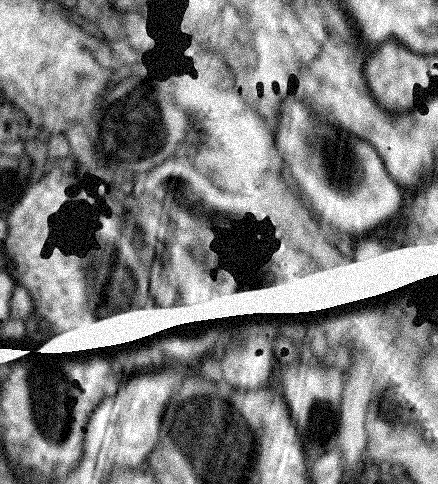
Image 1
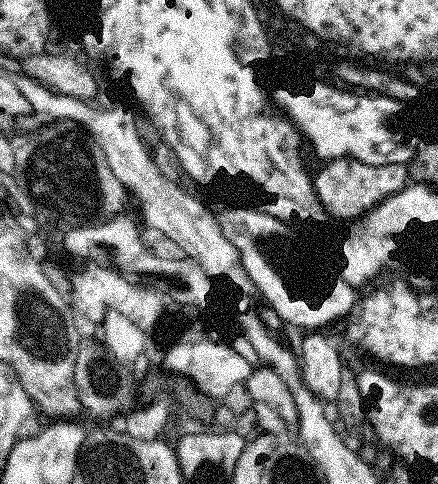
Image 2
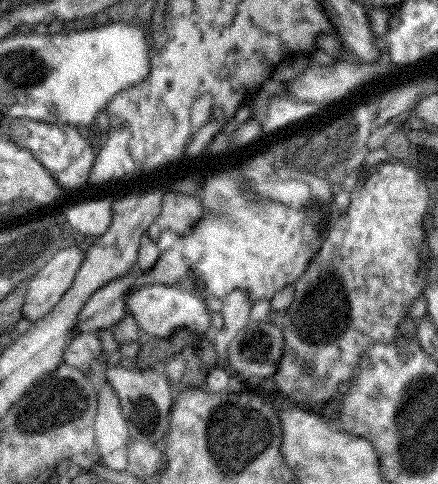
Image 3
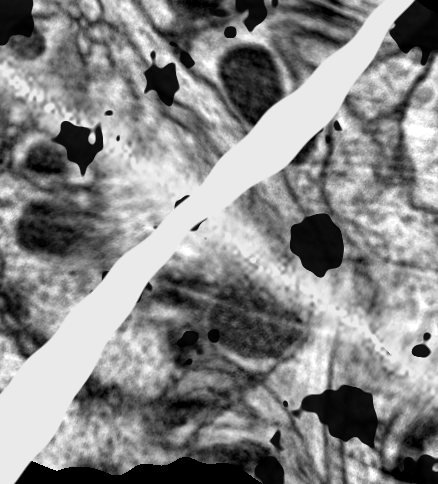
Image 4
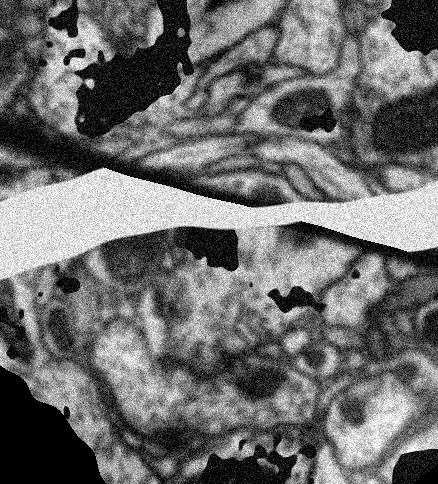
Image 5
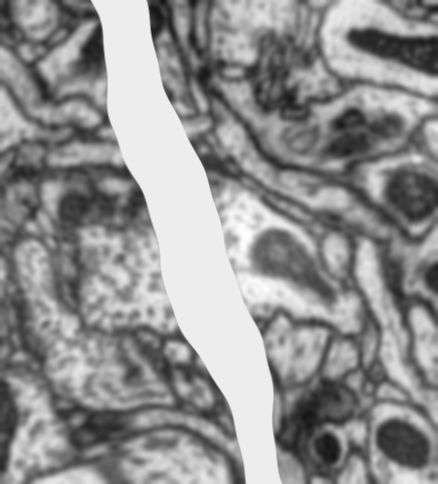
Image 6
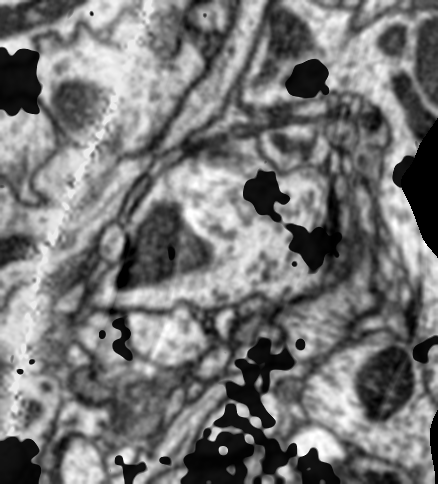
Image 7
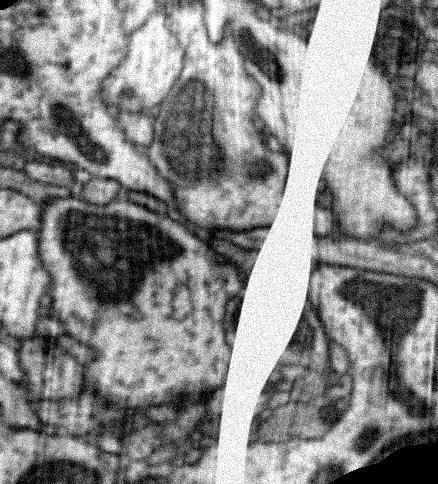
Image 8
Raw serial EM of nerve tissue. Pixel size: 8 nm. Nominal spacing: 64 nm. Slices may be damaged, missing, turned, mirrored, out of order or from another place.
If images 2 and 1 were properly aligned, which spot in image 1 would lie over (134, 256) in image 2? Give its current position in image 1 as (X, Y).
(201, 189)

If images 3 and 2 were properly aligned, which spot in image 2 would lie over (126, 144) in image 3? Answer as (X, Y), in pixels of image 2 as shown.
(273, 166)

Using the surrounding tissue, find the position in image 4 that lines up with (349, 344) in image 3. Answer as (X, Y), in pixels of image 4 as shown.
(9, 245)

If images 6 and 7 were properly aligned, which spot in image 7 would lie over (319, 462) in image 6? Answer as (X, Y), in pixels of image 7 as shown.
(120, 434)

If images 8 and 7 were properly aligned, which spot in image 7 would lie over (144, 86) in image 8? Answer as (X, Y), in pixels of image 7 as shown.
(39, 158)

